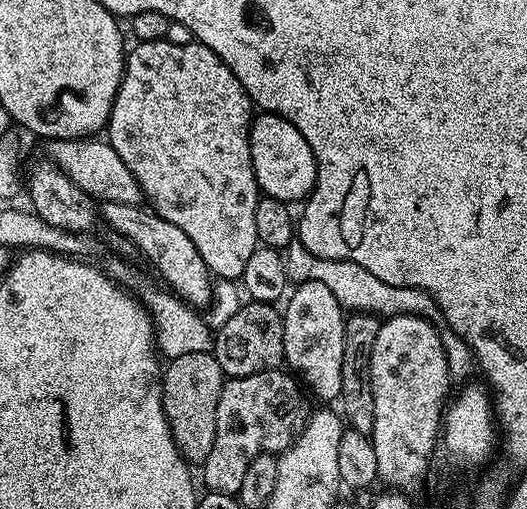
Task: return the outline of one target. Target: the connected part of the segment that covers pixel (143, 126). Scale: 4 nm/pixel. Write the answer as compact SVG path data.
M168 38L156 39L150 43L138 42L137 48L130 50L125 57L125 76L121 79L119 93L115 97L115 105L111 109L111 117L107 128L107 142L123 157L123 165L135 173L135 181L139 181L142 196L149 199L148 206L157 212L159 217L171 221L171 225L179 225L187 237L199 249L199 257L207 265L210 275L221 281L240 280L243 269L247 269L247 260L251 258L251 253L259 246L257 234L255 233L255 205L259 198L259 188L257 178L253 172L253 162L251 161L251 149L249 148L249 127L255 118L255 104L250 99L249 94L243 89L243 85L231 73L227 65L211 49L207 49L202 43L188 41L189 43L169 43Z

